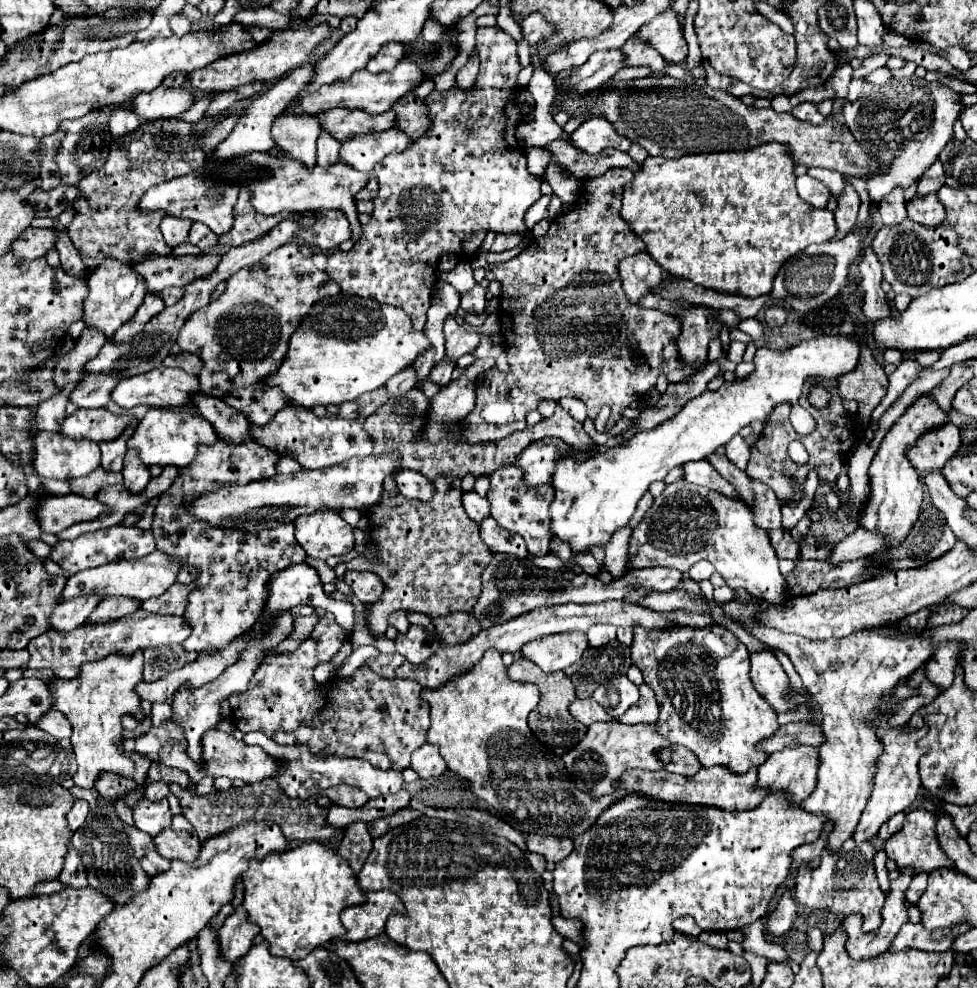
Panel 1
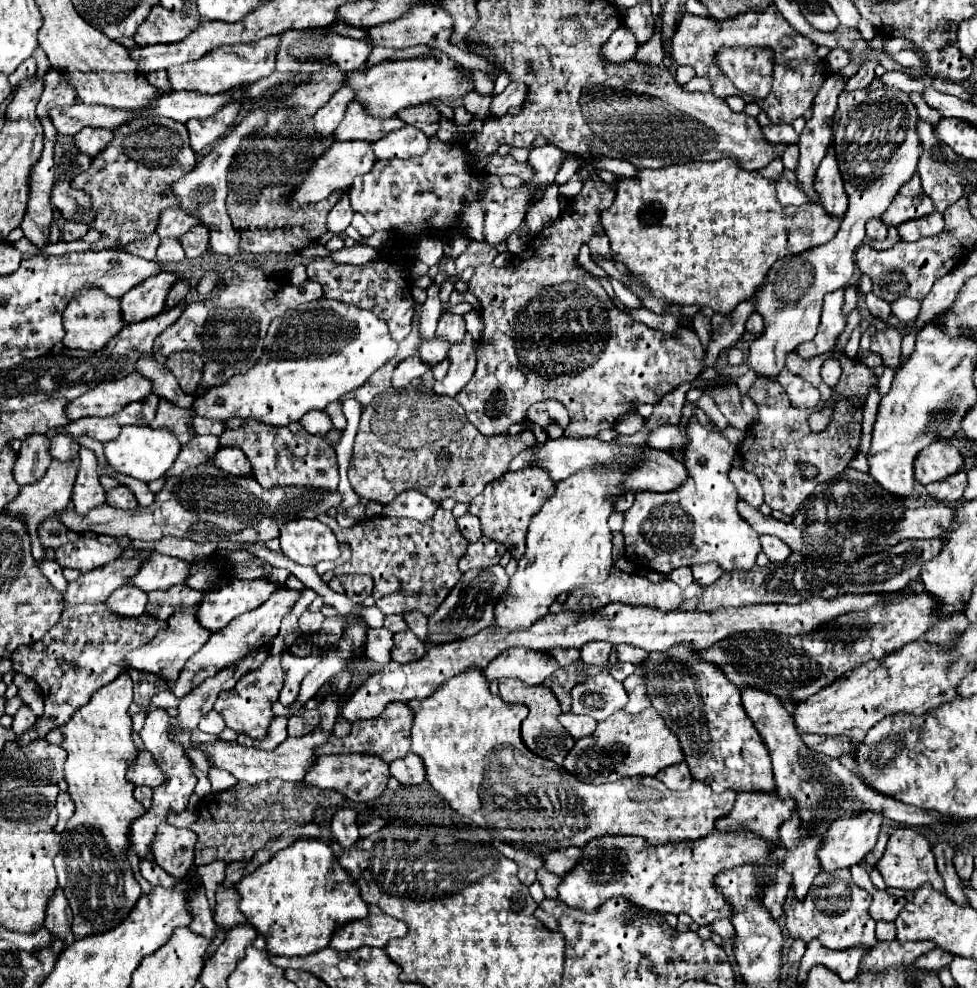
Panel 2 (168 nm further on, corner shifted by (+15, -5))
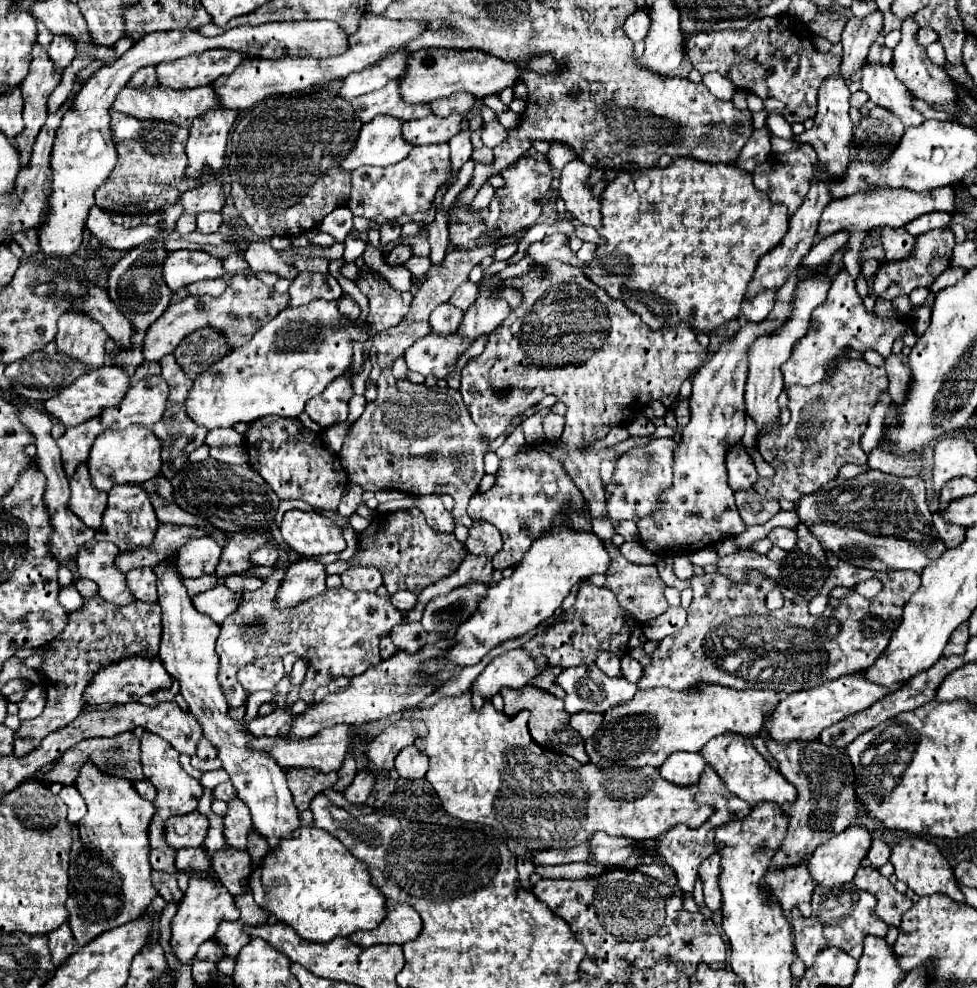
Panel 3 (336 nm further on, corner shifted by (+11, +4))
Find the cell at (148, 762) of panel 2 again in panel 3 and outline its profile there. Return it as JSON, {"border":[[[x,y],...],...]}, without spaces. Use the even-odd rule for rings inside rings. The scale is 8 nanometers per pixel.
{"border":[[[123,732],[123,734],[111,736],[111,738],[91,738],[91,740],[83,740],[77,746],[65,750],[65,754],[61,758],[61,764],[53,772],[47,772],[47,776],[49,776],[51,782],[61,782],[65,786],[67,784],[75,784],[81,766],[91,760],[103,774],[137,782],[137,780],[145,778],[139,754],[141,754],[141,750],[139,750],[139,738],[133,732]]]}

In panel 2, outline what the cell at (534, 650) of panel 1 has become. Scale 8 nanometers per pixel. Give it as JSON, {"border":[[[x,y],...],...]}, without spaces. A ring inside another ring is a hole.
{"border":[[[509,649],[503,651],[489,663],[485,669],[485,677],[491,681],[499,681],[503,677],[517,677],[525,681],[527,685],[539,685],[549,675],[553,675],[559,669],[559,663],[543,653],[543,651],[529,651],[529,649]]]}

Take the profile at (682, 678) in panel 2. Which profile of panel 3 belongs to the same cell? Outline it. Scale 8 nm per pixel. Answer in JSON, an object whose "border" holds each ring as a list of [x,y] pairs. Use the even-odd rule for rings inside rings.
{"border":[[[739,734],[717,736],[707,742],[705,748],[701,750],[701,754],[707,760],[707,764],[711,764],[715,768],[715,772],[721,776],[725,786],[735,796],[749,802],[751,808],[755,808],[761,802],[773,802],[777,806],[781,806],[785,802],[793,804],[797,798],[795,786],[791,786],[779,772],[775,772],[769,766],[769,762],[753,748],[753,744],[747,736],[739,736]]]}

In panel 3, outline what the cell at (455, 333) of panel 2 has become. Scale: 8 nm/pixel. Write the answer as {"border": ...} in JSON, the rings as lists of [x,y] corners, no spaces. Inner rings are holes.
{"border":[[[467,280],[467,282],[463,282],[463,284],[455,290],[455,294],[453,294],[453,298],[449,300],[449,304],[457,306],[457,308],[461,308],[461,310],[467,310],[467,308],[473,304],[475,298],[477,298],[477,284],[473,284],[471,280]]]}

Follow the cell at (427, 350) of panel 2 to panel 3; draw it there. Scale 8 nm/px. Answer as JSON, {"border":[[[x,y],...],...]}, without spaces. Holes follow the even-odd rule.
{"border":[[[445,302],[431,312],[431,330],[443,336],[453,334],[461,324],[461,318],[463,318],[463,312]]]}

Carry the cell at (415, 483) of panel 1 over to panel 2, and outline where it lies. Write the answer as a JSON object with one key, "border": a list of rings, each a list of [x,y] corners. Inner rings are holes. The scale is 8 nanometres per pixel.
{"border":[[[403,491],[391,503],[385,505],[383,515],[411,517],[417,521],[427,521],[429,517],[433,517],[435,509],[437,509],[437,503],[433,503],[433,499],[425,499],[425,495],[421,495],[421,491]]]}

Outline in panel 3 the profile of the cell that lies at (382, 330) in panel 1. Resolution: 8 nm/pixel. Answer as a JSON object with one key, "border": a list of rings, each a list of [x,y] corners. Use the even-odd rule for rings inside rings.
{"border":[[[313,300],[299,308],[285,308],[269,324],[265,324],[251,338],[251,342],[233,348],[225,358],[217,360],[209,370],[205,370],[201,378],[193,380],[193,386],[185,400],[185,412],[193,422],[205,426],[207,430],[229,428],[237,422],[253,422],[267,414],[297,418],[309,398],[321,394],[333,378],[337,378],[349,368],[353,356],[351,340],[365,342],[369,336],[373,336],[371,326],[365,324],[365,328],[359,330],[355,328],[355,322],[347,322],[345,318],[341,318],[335,300]]]}

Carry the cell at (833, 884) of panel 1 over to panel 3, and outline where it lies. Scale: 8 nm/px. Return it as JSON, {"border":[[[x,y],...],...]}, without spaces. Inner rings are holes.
{"border":[[[849,882],[843,888],[833,888],[833,890],[825,890],[817,886],[813,892],[813,900],[811,900],[813,914],[809,918],[803,918],[799,916],[797,908],[791,912],[791,928],[793,928],[793,942],[795,942],[797,956],[809,968],[813,966],[813,958],[817,952],[829,946],[835,946],[839,950],[845,950],[855,960],[859,960],[865,936],[873,934],[873,936],[885,938],[887,934],[885,922],[877,920],[875,916],[875,904],[877,904],[877,898],[869,892],[859,890],[853,882]]]}

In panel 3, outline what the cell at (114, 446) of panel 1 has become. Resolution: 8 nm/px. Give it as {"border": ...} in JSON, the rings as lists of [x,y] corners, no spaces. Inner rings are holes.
{"border":[[[81,464],[69,482],[71,486],[71,500],[69,500],[69,510],[77,514],[77,518],[83,520],[85,526],[89,528],[99,528],[103,512],[107,508],[107,494],[97,492],[91,486],[89,470],[87,464]]]}

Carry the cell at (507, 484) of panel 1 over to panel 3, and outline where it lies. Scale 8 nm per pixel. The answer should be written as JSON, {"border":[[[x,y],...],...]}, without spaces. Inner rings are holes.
{"border":[[[523,448],[515,456],[499,462],[493,488],[485,494],[476,493],[470,499],[467,513],[474,520],[480,519],[493,524],[501,532],[505,550],[501,550],[492,559],[492,565],[495,570],[502,571],[522,560],[531,544],[553,524],[557,514],[567,520],[565,524],[569,524],[571,530],[585,528],[593,532],[589,510],[583,508],[583,504],[583,494],[573,484],[561,462],[557,462],[545,450]]]}

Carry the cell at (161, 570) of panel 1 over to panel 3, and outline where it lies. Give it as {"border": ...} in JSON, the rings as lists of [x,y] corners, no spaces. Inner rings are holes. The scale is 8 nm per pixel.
{"border":[[[211,536],[193,538],[181,546],[177,556],[177,570],[183,578],[199,578],[203,574],[213,574],[221,558],[221,546]]]}

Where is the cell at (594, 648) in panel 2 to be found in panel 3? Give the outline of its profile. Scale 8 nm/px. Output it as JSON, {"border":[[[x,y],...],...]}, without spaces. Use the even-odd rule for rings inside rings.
{"border":[[[599,652],[597,654],[597,660],[595,660],[597,668],[601,668],[607,676],[621,676],[621,670],[619,670],[619,658],[613,656],[613,652]]]}

